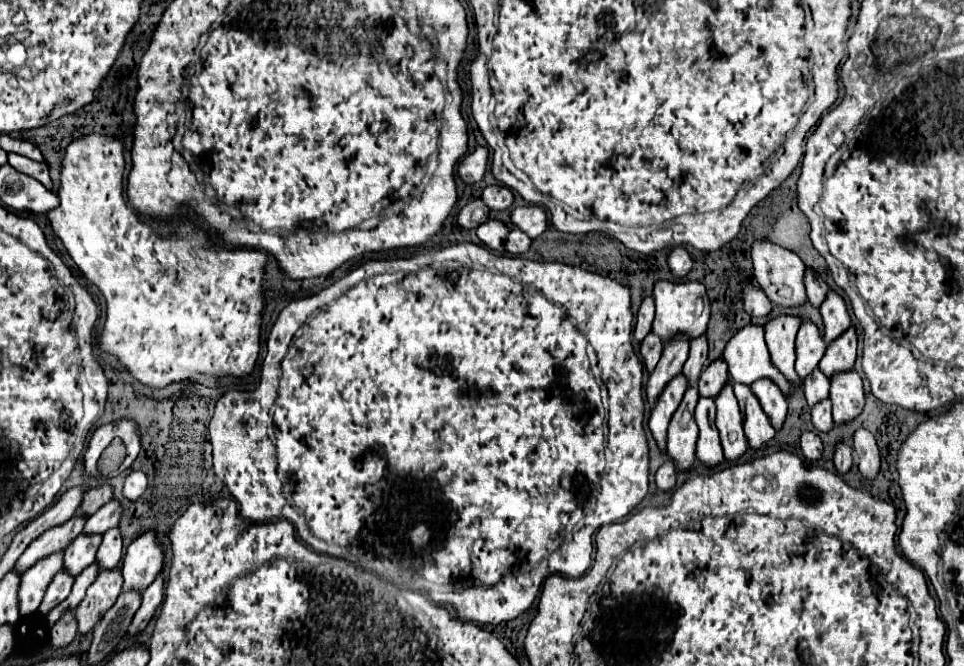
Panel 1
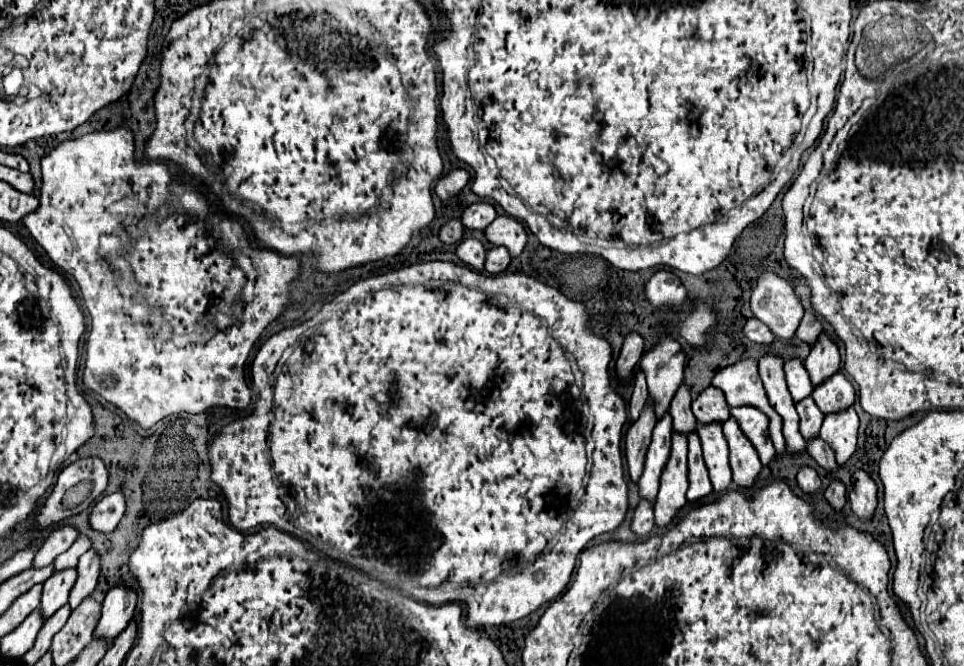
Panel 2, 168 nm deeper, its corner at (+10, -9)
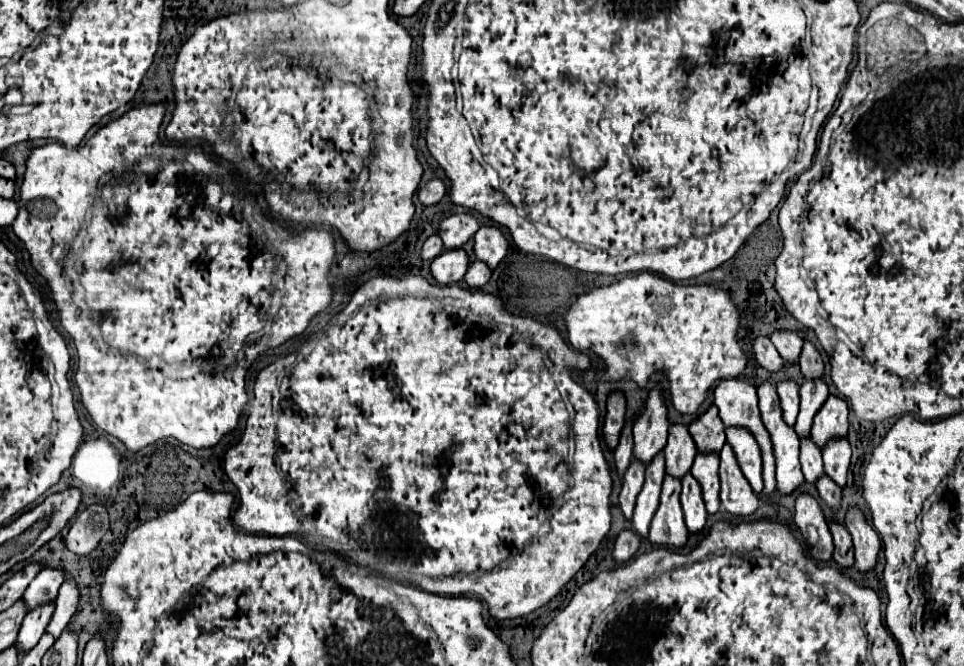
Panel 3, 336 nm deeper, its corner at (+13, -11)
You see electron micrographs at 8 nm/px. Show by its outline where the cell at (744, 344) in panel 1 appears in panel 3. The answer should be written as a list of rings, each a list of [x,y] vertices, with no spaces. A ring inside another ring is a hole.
[[[724,379],[718,383],[718,387],[714,389],[714,405],[720,409],[720,419],[724,421],[726,427],[730,425],[742,425],[742,427],[748,427],[754,435],[756,435],[756,441],[762,449],[762,475],[764,475],[764,495],[772,493],[776,489],[776,461],[774,461],[774,449],[772,449],[772,441],[770,441],[770,433],[768,429],[762,425],[762,417],[758,413],[758,397],[756,397],[756,387],[750,385],[748,381],[744,379]]]

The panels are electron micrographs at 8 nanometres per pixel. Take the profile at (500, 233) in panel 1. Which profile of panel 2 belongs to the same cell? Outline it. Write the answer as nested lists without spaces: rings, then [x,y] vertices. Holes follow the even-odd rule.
[[[463,239],[459,245],[457,245],[457,249],[455,249],[455,253],[457,253],[457,257],[467,265],[467,267],[473,267],[475,271],[485,271],[483,269],[483,263],[485,263],[485,255],[487,255],[487,251],[485,251],[485,247],[477,241],[477,239]]]

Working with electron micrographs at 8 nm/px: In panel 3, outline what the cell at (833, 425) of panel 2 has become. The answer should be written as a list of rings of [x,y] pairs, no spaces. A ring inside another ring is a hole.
[[[834,437],[822,447],[822,459],[824,459],[824,473],[832,477],[840,487],[846,485],[846,473],[850,467],[852,449],[848,443],[848,437]]]

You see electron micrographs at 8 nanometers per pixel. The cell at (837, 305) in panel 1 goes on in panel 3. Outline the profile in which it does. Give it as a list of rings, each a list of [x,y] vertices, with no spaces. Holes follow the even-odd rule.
[[[822,377],[820,379],[806,379],[802,383],[802,387],[800,387],[800,415],[794,425],[796,433],[800,433],[800,437],[810,433],[812,419],[818,413],[818,409],[824,405],[828,395],[830,395],[828,383]]]

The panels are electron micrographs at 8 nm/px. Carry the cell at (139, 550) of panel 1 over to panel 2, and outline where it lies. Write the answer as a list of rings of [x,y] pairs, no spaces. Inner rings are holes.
[[[117,585],[113,587],[105,601],[103,601],[103,609],[101,609],[101,619],[93,631],[93,637],[103,639],[109,647],[113,645],[115,637],[129,625],[129,621],[133,619],[133,611],[135,611],[135,603],[137,603],[137,595],[129,593],[127,587]]]

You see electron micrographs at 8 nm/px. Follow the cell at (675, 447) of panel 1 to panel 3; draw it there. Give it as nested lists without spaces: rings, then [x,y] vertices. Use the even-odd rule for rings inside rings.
[[[672,475],[664,477],[660,507],[650,523],[648,539],[654,545],[668,545],[668,547],[682,547],[688,539],[688,529],[684,523],[682,507],[680,507],[678,477],[672,477]]]

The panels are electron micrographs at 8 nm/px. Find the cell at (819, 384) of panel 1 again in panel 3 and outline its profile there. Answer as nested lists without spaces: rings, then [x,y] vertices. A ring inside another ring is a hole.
[[[810,435],[800,439],[800,463],[802,463],[802,473],[804,473],[806,481],[810,481],[810,483],[814,483],[816,477],[824,473],[820,449]]]

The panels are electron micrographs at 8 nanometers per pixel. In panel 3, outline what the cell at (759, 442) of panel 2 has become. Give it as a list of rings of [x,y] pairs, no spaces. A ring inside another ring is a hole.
[[[726,427],[726,441],[732,445],[738,457],[738,465],[744,477],[750,481],[754,493],[760,493],[764,489],[762,455],[754,433],[750,433],[746,427]]]

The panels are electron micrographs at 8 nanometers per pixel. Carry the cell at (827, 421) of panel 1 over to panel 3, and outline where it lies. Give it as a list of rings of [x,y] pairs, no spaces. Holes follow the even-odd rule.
[[[826,473],[816,479],[816,489],[818,489],[820,497],[822,497],[830,507],[834,507],[834,509],[838,507],[840,497],[842,497],[842,489],[840,489]]]

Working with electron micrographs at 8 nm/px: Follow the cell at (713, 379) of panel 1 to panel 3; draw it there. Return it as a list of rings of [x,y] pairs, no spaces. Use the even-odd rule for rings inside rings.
[[[710,405],[710,409],[702,413],[698,419],[694,419],[688,429],[698,451],[706,451],[706,453],[720,451],[726,441],[724,425],[722,425],[722,419],[718,417],[716,405]]]

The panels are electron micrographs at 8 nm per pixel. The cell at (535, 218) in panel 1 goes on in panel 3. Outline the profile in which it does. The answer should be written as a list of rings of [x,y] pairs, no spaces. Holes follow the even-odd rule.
[[[484,225],[474,235],[474,253],[476,259],[486,261],[490,269],[496,269],[498,263],[508,255],[508,239],[500,227]]]

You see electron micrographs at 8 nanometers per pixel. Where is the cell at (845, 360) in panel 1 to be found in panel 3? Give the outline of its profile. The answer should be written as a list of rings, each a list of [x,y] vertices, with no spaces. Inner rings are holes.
[[[830,395],[826,405],[816,413],[812,423],[812,437],[816,445],[824,445],[830,437],[840,437],[848,433],[848,403],[842,397]]]

